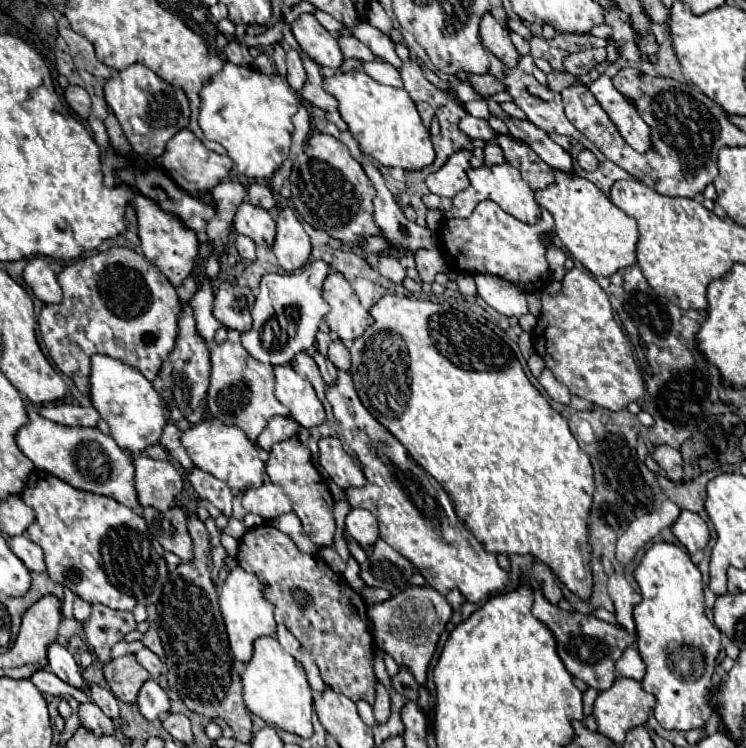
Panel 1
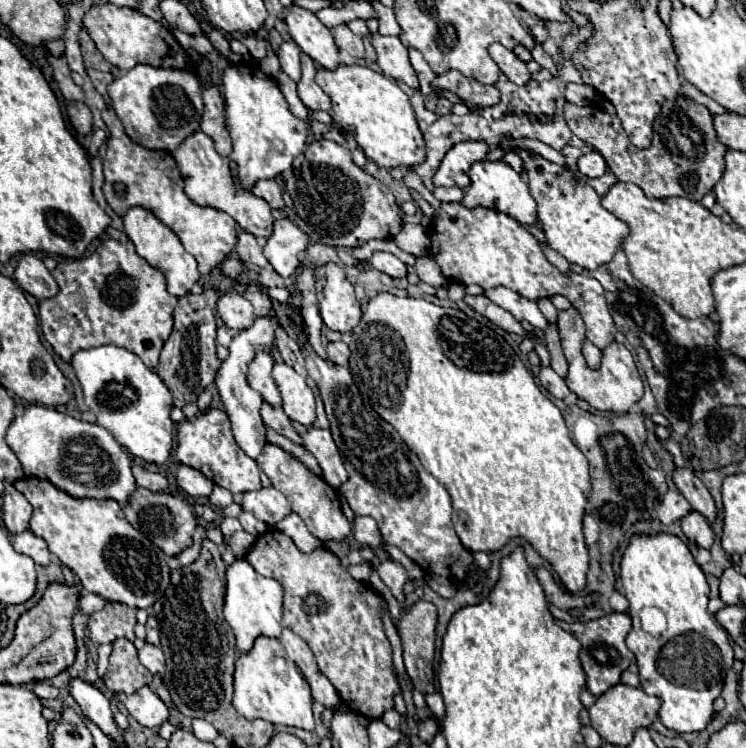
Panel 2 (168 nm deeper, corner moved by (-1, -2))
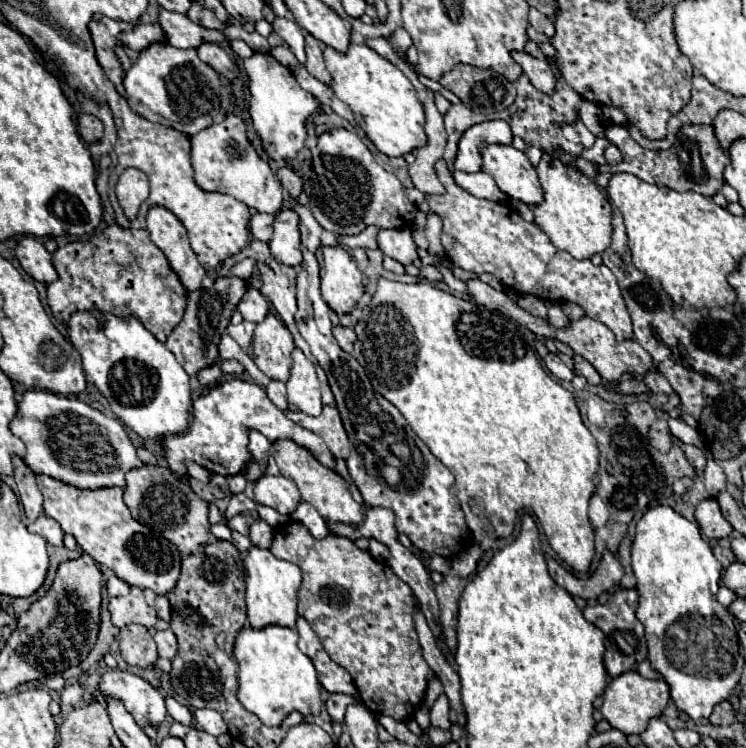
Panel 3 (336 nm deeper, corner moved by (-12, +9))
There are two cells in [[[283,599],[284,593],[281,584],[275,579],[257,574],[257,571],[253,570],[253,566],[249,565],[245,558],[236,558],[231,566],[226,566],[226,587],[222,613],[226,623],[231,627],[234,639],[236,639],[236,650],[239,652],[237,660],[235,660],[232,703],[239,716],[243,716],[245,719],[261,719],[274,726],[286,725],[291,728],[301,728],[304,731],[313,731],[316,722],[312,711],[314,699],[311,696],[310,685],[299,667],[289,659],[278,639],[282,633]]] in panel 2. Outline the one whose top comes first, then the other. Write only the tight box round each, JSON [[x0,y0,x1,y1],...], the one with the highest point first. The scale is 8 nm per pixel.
[[222,558,284,654],[233,635,315,731]]

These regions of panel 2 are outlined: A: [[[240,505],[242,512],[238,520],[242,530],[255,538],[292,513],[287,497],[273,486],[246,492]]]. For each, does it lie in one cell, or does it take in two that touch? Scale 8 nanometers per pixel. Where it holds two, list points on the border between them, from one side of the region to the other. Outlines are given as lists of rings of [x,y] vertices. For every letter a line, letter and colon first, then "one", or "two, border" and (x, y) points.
A: two, border (242, 511), (247, 510), (271, 528)

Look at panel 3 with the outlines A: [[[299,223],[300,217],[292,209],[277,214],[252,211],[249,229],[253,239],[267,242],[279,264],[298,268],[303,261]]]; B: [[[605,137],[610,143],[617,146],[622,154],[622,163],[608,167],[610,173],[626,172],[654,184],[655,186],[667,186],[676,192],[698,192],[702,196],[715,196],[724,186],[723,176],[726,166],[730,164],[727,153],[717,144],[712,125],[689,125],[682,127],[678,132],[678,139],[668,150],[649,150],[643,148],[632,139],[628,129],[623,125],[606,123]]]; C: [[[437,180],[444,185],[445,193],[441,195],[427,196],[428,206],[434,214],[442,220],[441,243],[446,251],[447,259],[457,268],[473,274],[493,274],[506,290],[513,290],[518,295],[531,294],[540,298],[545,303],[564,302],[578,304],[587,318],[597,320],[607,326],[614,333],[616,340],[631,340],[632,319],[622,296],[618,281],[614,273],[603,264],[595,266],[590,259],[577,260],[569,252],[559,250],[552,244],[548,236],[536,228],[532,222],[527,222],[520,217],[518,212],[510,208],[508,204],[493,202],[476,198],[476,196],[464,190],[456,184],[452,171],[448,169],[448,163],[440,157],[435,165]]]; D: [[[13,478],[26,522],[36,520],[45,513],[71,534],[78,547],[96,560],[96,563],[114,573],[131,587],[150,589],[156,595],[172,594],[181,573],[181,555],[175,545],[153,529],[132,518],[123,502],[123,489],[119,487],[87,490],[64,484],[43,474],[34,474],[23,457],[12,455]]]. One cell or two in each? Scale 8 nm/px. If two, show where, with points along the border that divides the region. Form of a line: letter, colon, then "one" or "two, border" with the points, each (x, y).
A: two, border (275, 214), (272, 222), (271, 238), (267, 243)
B: one
C: one
D: two, border (37, 474), (35, 481), (42, 497), (43, 512)

